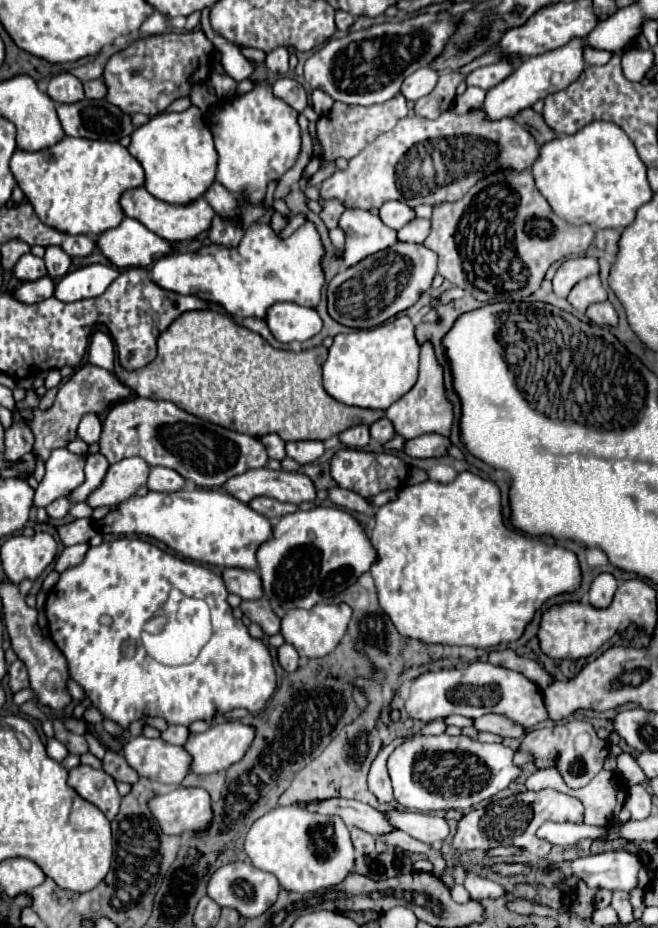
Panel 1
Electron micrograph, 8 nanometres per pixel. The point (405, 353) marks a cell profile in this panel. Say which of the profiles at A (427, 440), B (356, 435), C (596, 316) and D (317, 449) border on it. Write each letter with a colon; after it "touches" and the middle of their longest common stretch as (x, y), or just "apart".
A: apart
B: apart
C: apart
D: apart

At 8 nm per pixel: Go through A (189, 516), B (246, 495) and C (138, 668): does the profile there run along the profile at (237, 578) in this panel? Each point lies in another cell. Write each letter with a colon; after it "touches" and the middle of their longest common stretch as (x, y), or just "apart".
A: touches (238, 567)
B: apart
C: touches (223, 582)

